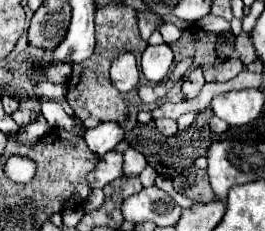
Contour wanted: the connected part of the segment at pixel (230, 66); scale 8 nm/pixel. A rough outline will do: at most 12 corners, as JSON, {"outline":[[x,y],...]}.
{"outline":[[233,56],[217,68],[205,70],[205,80],[225,82],[243,70]]}

